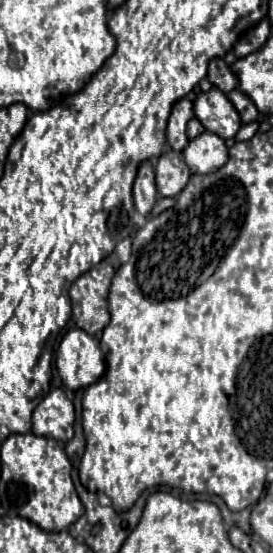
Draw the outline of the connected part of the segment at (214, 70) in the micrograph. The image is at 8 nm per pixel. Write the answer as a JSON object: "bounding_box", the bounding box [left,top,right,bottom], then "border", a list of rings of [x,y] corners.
{"bounding_box":[209,59,237,93],"border":[[[213,59],[211,63],[209,63],[209,81],[217,87],[217,89],[221,89],[223,93],[229,93],[229,91],[233,91],[235,87],[237,87],[237,77],[231,73],[231,69],[229,69],[229,65],[223,61],[223,59]]]}

